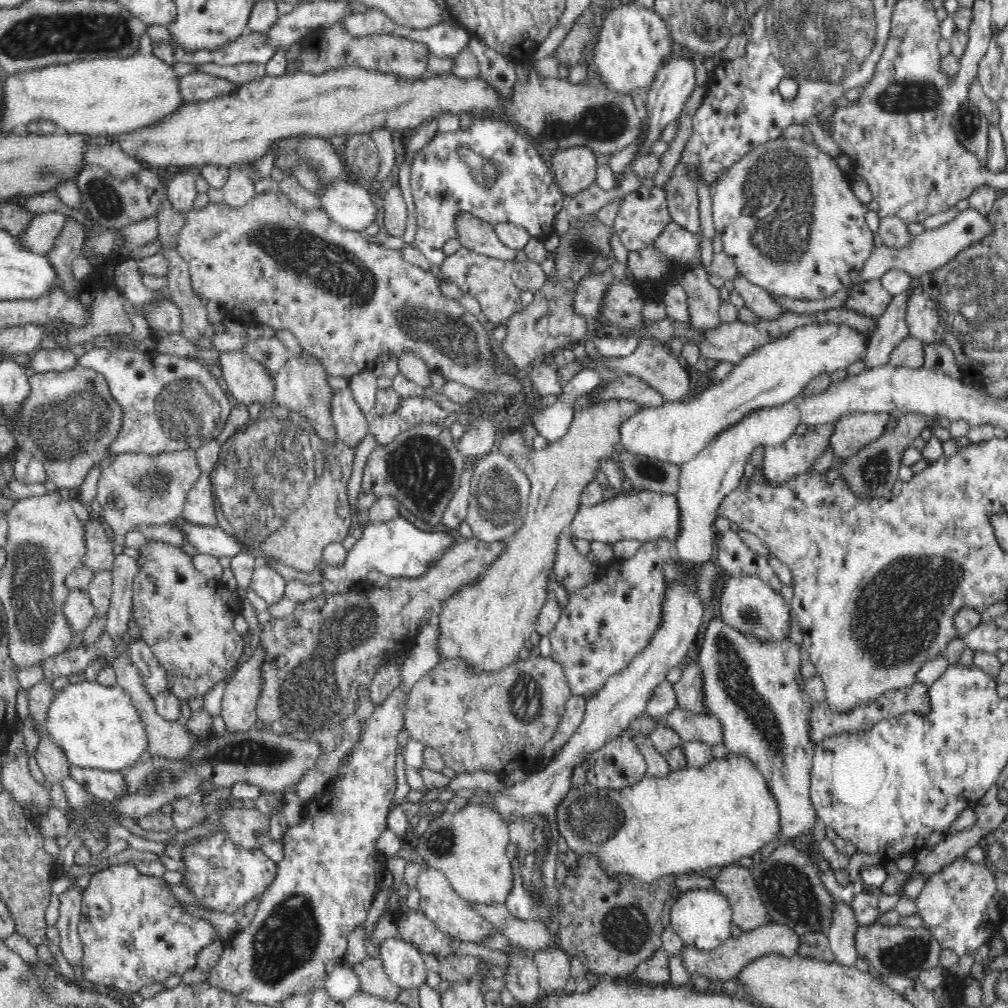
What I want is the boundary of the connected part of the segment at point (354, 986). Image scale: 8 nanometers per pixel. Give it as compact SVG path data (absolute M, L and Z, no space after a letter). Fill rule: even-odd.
M343 962L327 974L324 990L336 1003L346 1002L355 996L360 991L360 983L352 966Z

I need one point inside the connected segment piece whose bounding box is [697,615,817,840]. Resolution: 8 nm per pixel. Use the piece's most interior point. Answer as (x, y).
(754, 688)

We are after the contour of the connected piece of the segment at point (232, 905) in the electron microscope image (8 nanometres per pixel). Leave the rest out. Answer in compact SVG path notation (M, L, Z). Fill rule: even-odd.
M216 829L207 831L198 841L187 842L181 860L186 866L186 888L194 892L203 908L212 912L234 914L250 900L260 899L277 875L277 864L262 850L246 850L234 844L226 832Z

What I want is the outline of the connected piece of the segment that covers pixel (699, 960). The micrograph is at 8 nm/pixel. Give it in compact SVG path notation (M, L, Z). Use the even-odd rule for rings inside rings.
M772 922L754 930L742 932L737 940L727 939L714 951L697 950L685 945L684 950L679 954L684 961L684 967L686 967L689 977L696 975L696 977L704 977L708 981L724 982L736 977L750 962L760 958L760 956L770 956L770 954L786 957L798 956L798 946L800 946L800 938L792 929Z

